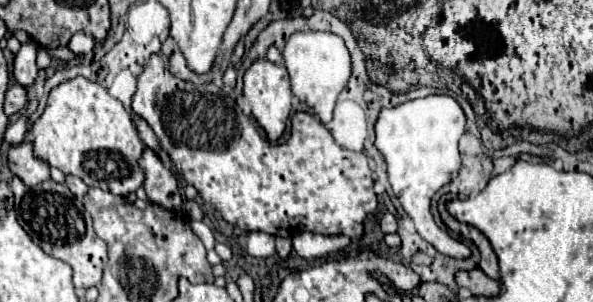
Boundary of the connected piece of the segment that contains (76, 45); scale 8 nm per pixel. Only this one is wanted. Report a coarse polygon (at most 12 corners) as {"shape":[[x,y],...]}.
{"shape":[[76,33],[68,49],[74,53],[88,53],[94,47],[94,39]]}

